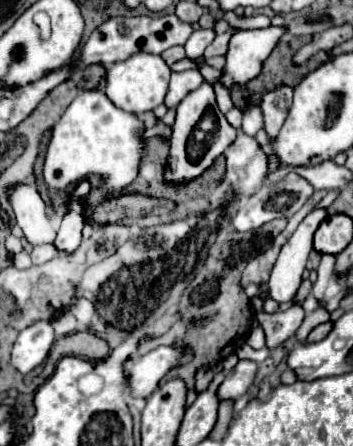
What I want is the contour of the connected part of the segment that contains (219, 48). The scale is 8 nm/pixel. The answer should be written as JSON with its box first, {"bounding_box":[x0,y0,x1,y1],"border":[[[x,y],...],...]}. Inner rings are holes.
{"bounding_box":[203,30,233,58],"border":[[[229,30],[229,32],[221,34],[221,36],[215,36],[215,40],[213,40],[213,42],[207,46],[207,50],[205,50],[203,58],[211,58],[211,56],[223,56],[223,54],[227,52],[227,42],[229,42],[231,34],[233,34],[233,30]]]}

